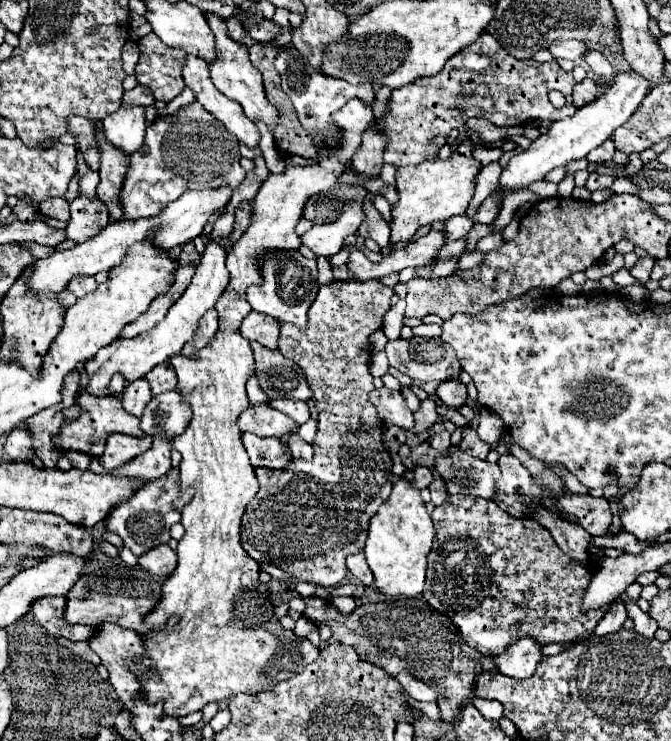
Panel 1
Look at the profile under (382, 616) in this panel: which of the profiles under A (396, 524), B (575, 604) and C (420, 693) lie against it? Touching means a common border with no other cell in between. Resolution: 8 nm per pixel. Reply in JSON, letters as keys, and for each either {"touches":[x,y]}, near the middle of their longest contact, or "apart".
{"A":{"touches":[406,596]},"B":{"touches":[447,617]},"C":{"touches":[421,681]}}

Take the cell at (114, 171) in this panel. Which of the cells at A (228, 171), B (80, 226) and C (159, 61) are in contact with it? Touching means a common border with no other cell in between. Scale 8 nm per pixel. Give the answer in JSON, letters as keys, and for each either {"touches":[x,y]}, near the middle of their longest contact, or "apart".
{"A":{"touches":[123,186]},"B":{"touches":[106,208]},"C":"apart"}

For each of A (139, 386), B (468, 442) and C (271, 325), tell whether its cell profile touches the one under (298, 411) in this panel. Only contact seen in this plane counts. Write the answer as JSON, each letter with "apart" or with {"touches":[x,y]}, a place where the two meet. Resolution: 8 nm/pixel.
{"A":"apart","B":"apart","C":"apart"}

